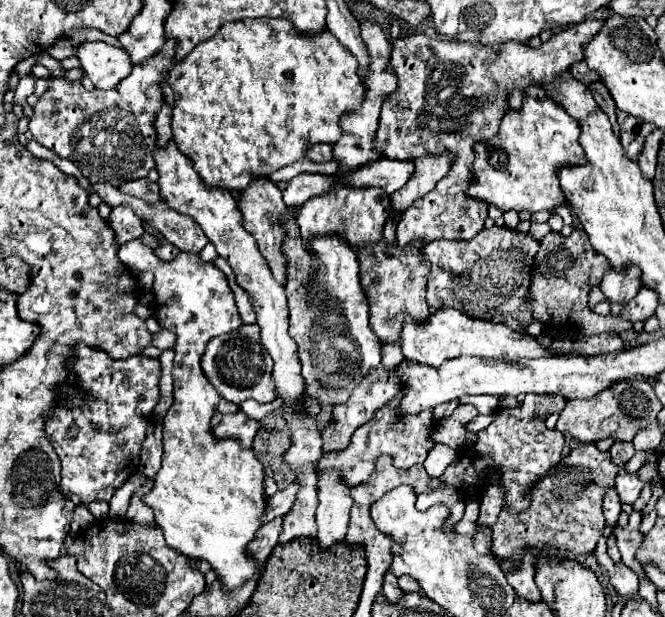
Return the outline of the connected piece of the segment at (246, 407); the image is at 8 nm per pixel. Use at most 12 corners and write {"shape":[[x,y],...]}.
{"shape":[[279,397],[267,404],[249,399],[240,407],[250,418],[260,421],[279,409]]}

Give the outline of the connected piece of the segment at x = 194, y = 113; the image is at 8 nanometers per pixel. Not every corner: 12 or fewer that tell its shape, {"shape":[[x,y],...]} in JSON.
{"shape":[[223,24],[169,70],[171,130],[243,190],[365,94],[329,30]]}

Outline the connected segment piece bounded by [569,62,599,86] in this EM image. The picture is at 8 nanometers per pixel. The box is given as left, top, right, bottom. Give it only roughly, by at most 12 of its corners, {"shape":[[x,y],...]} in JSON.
{"shape":[[573,64],[569,72],[585,86],[597,82],[599,78],[587,64]]}

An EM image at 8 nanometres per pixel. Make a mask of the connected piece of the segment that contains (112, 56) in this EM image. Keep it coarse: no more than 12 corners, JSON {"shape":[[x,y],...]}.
{"shape":[[85,42],[77,52],[95,88],[115,88],[133,62],[121,48]]}

